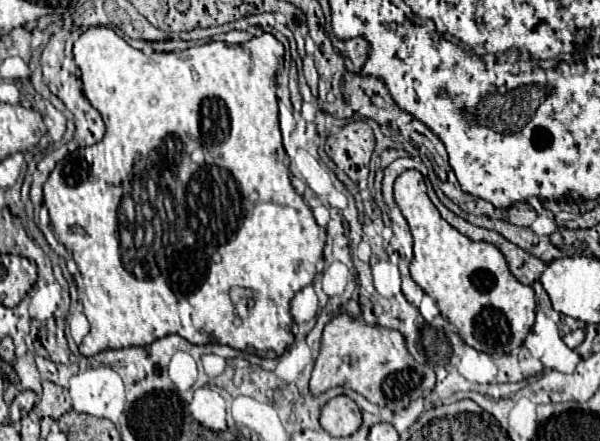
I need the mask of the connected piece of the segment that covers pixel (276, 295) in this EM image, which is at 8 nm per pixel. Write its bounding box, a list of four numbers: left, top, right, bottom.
[43,28,325,358]

